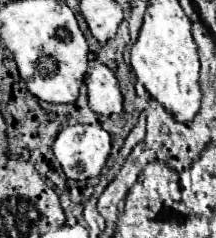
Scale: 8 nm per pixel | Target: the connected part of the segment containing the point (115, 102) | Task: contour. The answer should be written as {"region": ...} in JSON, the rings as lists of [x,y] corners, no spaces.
{"region":[[[95,64],[95,68],[89,74],[87,98],[89,108],[95,114],[111,116],[123,112],[123,94],[119,90],[119,82],[115,74],[103,64]]]}

